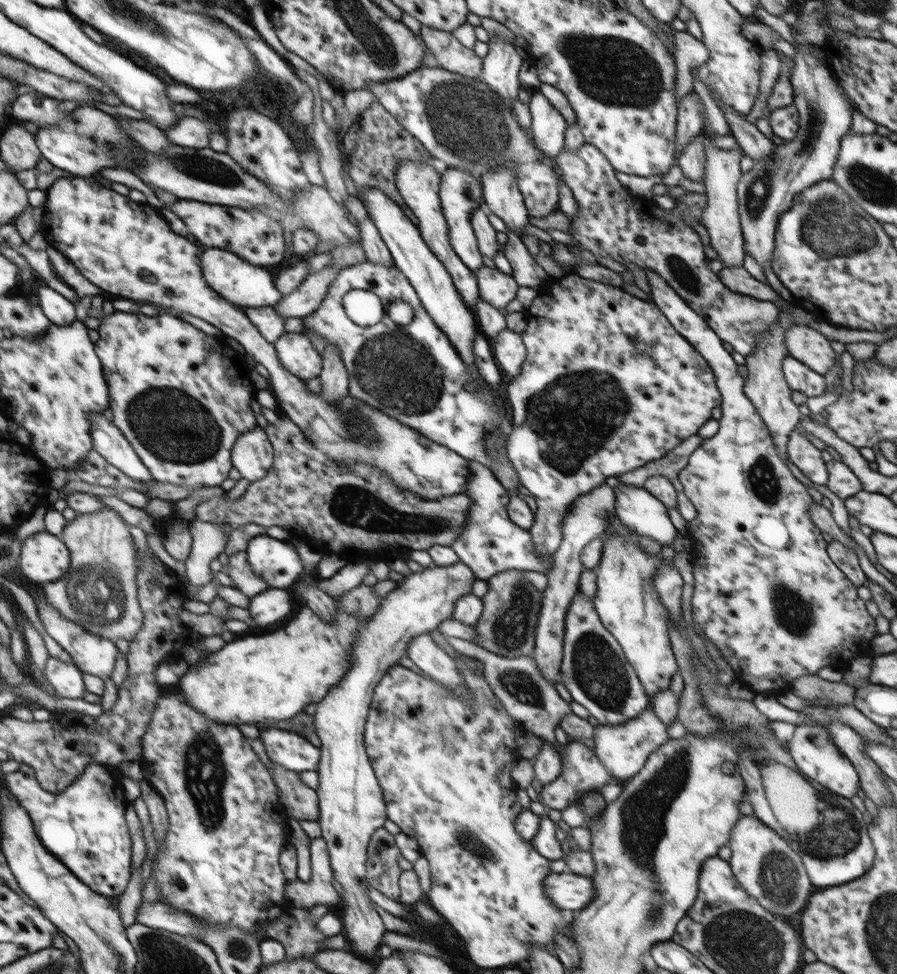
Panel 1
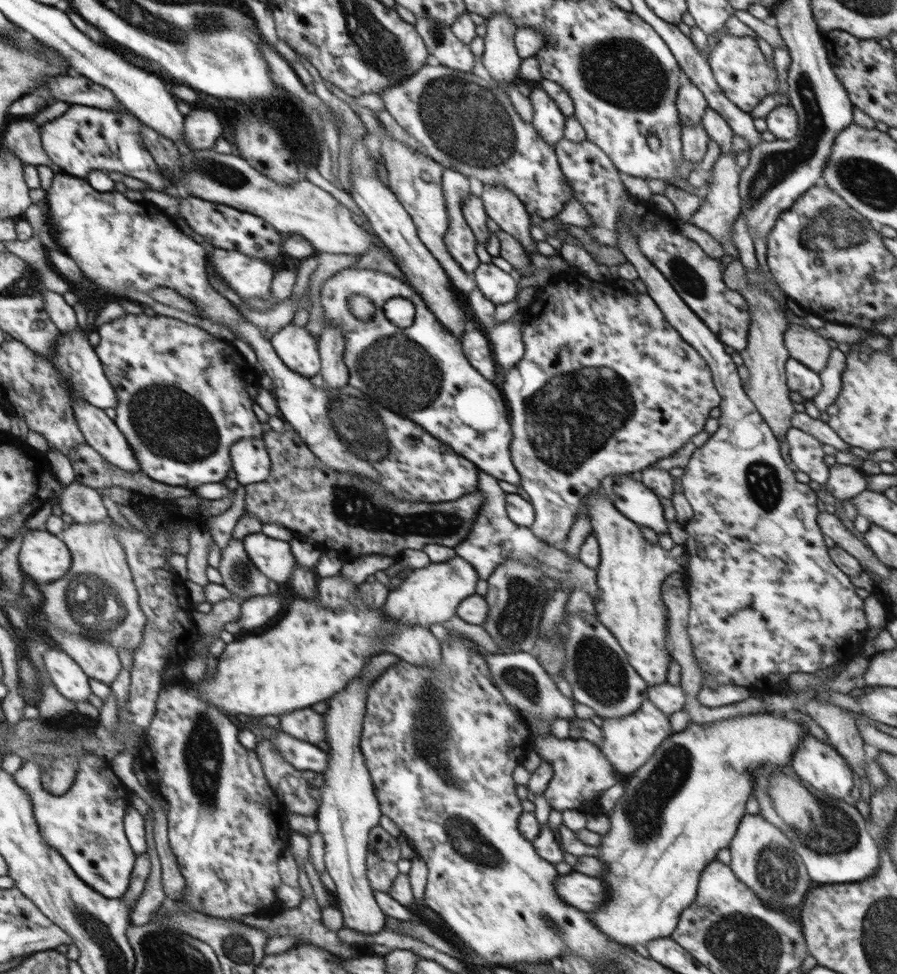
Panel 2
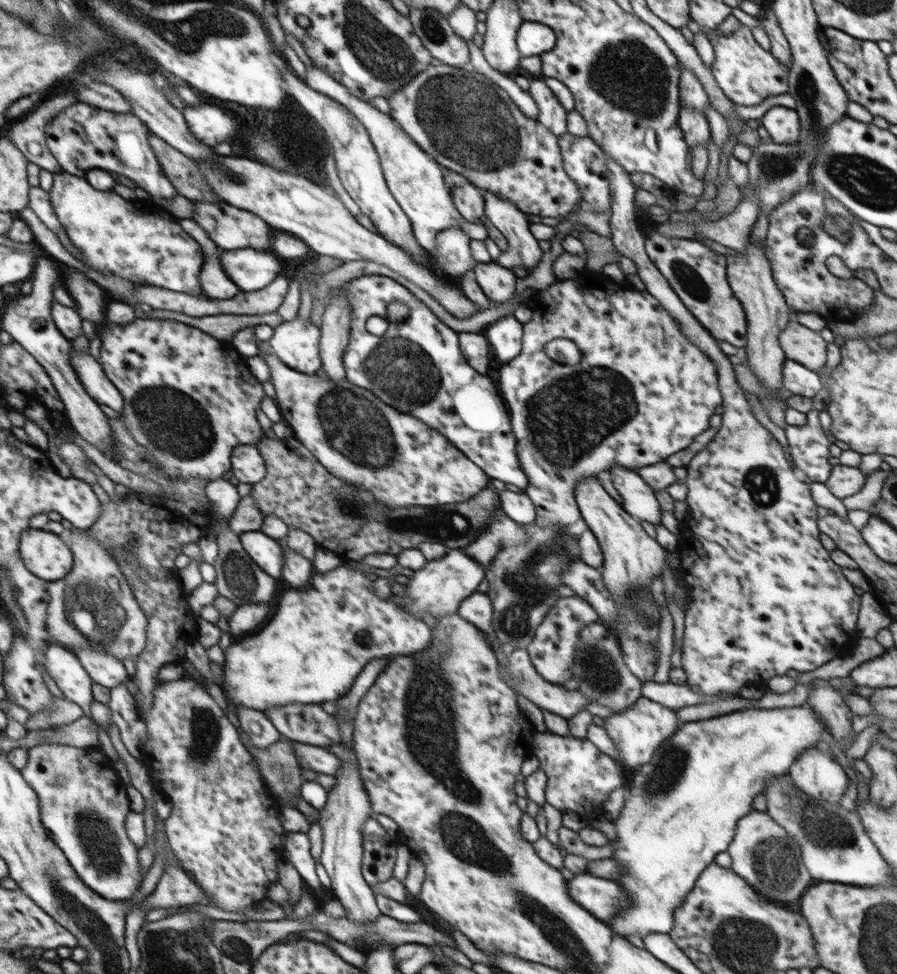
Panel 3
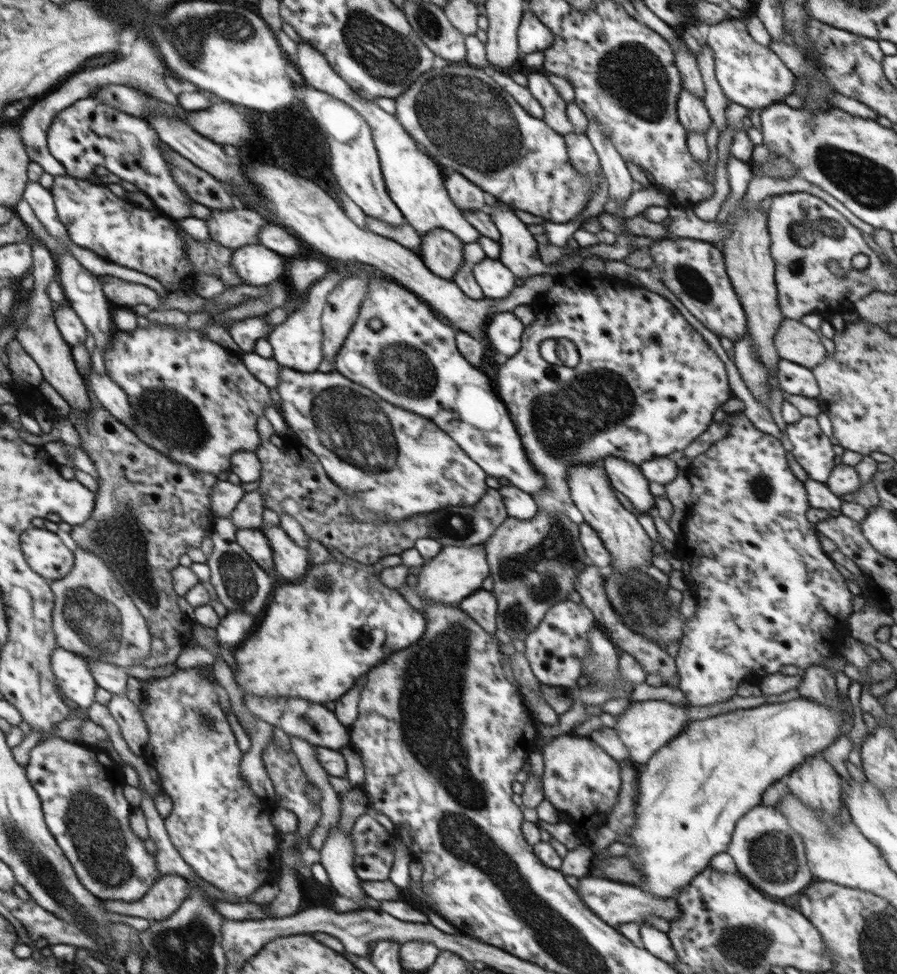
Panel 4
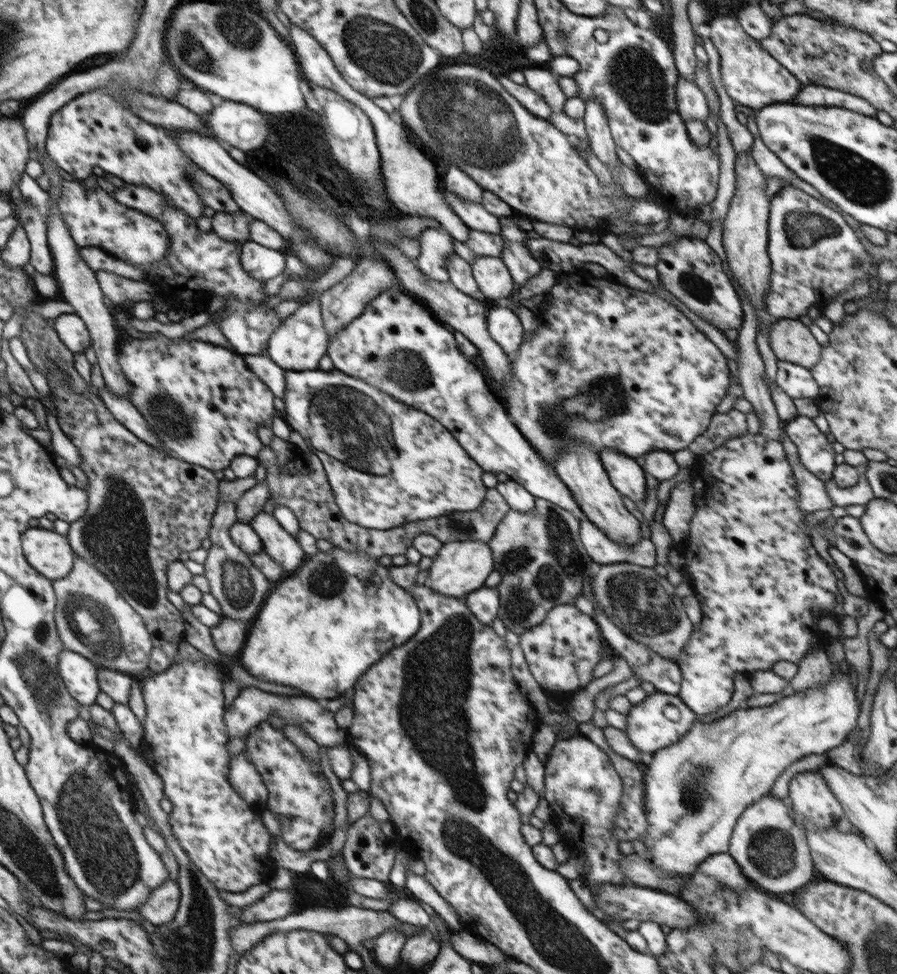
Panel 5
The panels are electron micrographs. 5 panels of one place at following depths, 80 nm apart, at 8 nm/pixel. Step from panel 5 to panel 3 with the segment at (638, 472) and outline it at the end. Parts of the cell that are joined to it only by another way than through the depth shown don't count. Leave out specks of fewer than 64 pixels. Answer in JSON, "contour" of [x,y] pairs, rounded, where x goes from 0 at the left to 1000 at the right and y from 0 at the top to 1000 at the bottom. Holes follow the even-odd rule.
{"contour":[[[683,478],[679,485],[685,501],[693,510],[695,523],[712,535],[737,538],[738,524],[729,502],[707,482]]]}

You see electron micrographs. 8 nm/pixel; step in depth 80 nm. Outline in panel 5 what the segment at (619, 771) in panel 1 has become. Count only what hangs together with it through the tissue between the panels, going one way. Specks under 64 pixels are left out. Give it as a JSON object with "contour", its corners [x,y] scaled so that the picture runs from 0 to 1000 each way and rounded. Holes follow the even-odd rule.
{"contour":[[[730,710],[716,722],[705,724],[699,732],[697,753],[712,772],[730,773],[732,770],[756,762],[763,756],[778,734],[771,731],[756,714]]]}

